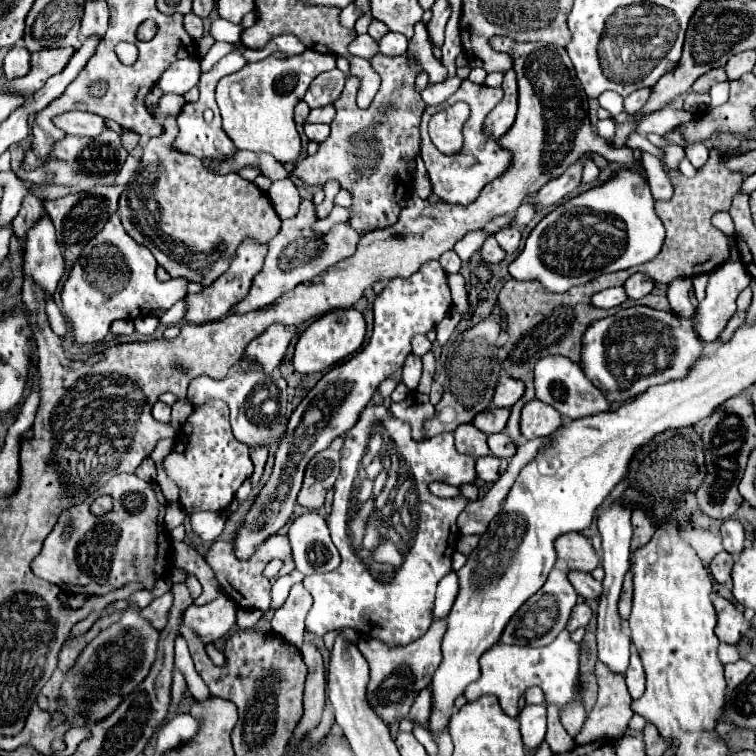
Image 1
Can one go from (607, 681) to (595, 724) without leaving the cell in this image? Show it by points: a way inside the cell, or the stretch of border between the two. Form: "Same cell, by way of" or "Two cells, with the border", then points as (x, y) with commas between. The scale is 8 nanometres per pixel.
Same cell, by way of (614, 711), (597, 725)

